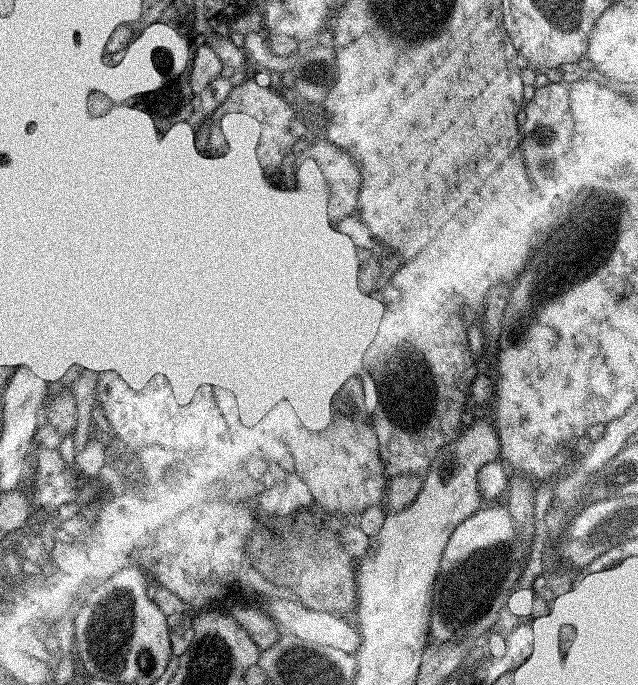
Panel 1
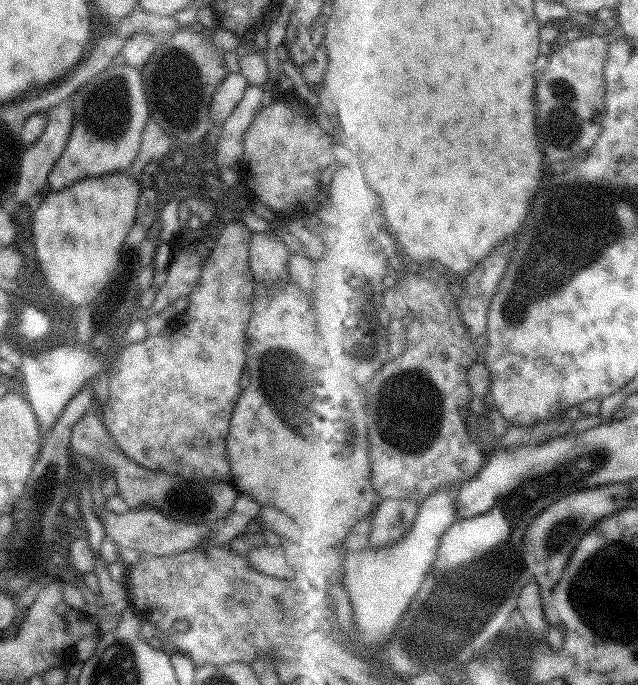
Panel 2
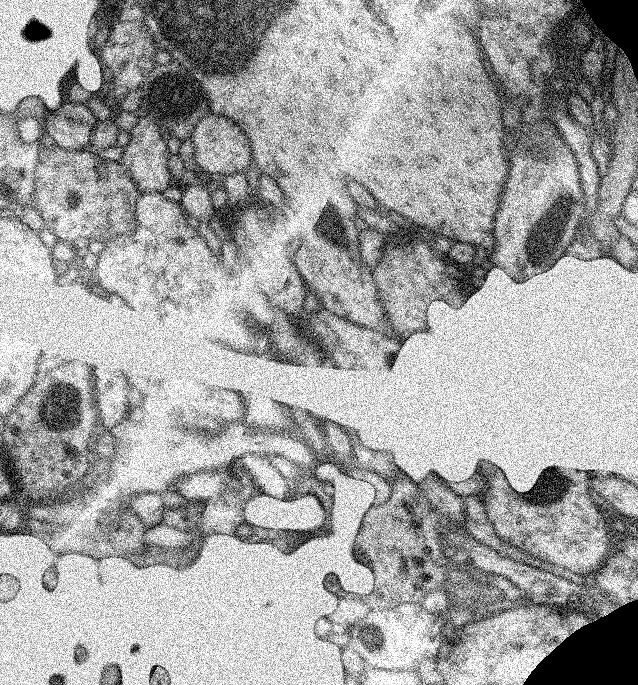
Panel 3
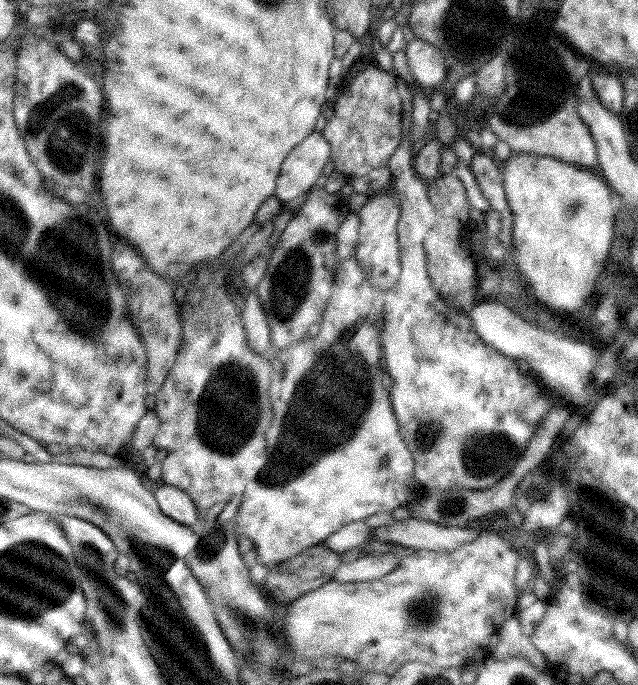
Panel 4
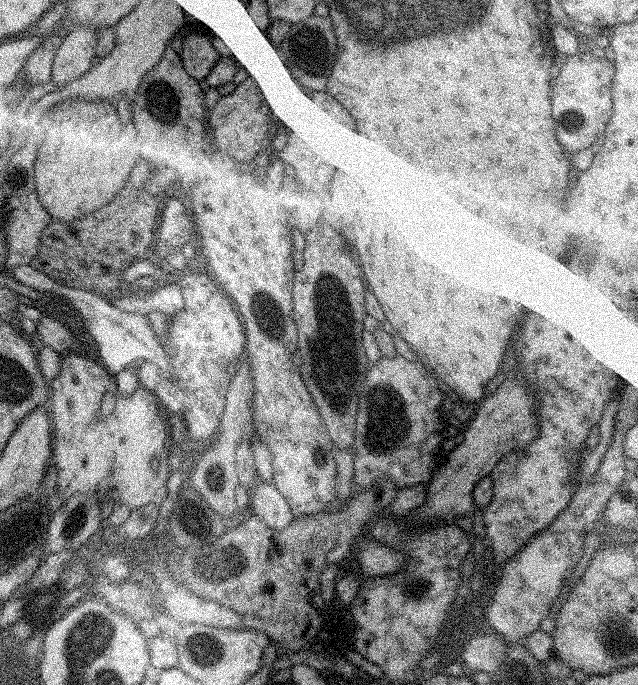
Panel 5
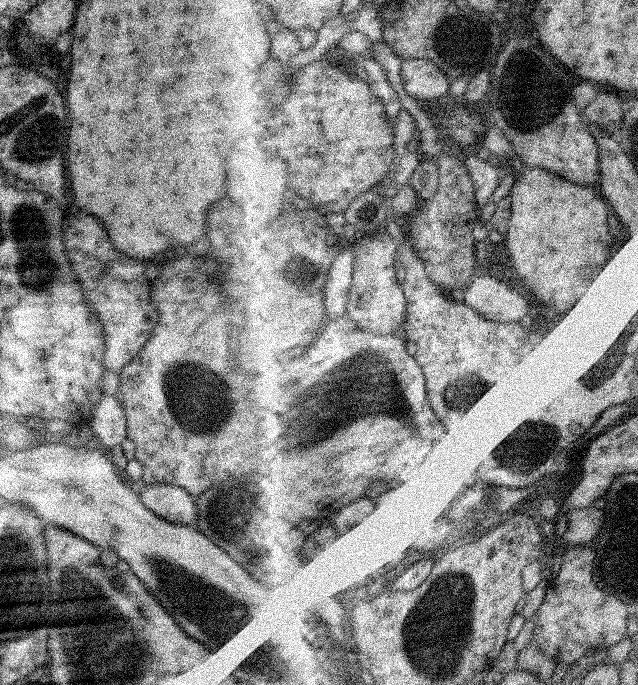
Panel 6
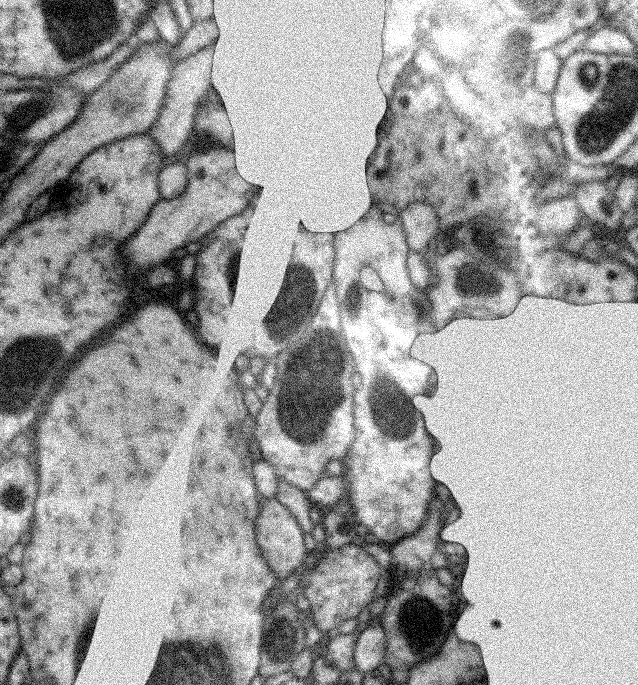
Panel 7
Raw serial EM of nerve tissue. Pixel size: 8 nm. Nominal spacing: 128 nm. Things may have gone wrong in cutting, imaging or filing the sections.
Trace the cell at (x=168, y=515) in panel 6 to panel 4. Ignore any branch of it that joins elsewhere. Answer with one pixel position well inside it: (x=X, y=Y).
(x=174, y=503)

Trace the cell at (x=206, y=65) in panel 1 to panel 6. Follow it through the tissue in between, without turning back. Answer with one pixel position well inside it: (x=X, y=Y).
(x=422, y=81)

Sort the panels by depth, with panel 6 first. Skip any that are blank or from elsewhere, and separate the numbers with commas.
6, 4, 2, 1, 7, 5, 3

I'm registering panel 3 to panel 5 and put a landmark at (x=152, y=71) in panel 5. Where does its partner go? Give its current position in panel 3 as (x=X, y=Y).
(x=39, y=179)

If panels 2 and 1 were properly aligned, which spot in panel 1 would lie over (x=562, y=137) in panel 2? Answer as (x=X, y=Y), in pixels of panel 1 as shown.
(x=546, y=179)

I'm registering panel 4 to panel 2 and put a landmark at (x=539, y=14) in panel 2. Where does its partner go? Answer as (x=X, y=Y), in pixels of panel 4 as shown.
(x=102, y=15)

